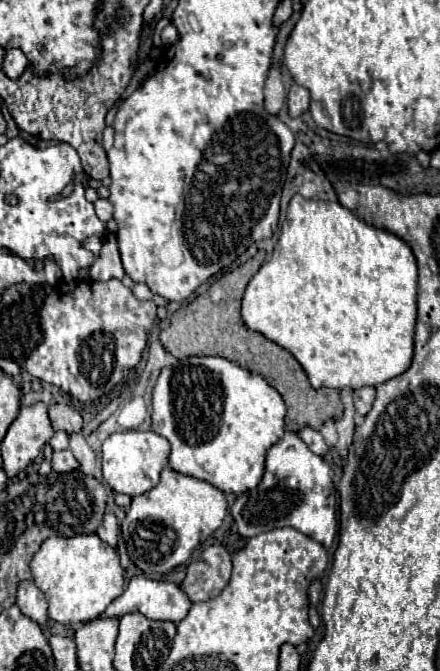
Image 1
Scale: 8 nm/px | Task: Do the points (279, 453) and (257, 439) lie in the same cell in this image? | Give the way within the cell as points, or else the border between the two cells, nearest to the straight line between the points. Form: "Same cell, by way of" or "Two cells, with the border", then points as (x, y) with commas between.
Two cells, with the border (237, 495), (253, 491), (258, 487), (265, 472), (266, 454), (274, 444), (277, 444), (282, 439), (286, 430)

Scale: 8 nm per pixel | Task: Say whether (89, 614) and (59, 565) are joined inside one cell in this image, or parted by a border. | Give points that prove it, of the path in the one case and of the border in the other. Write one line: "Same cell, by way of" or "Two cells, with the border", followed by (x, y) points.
Same cell, by way of (79, 572)

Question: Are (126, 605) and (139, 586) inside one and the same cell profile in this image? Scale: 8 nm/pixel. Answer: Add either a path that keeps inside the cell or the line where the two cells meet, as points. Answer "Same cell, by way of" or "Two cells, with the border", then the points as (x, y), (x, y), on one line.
Same cell, by way of (136, 596)

